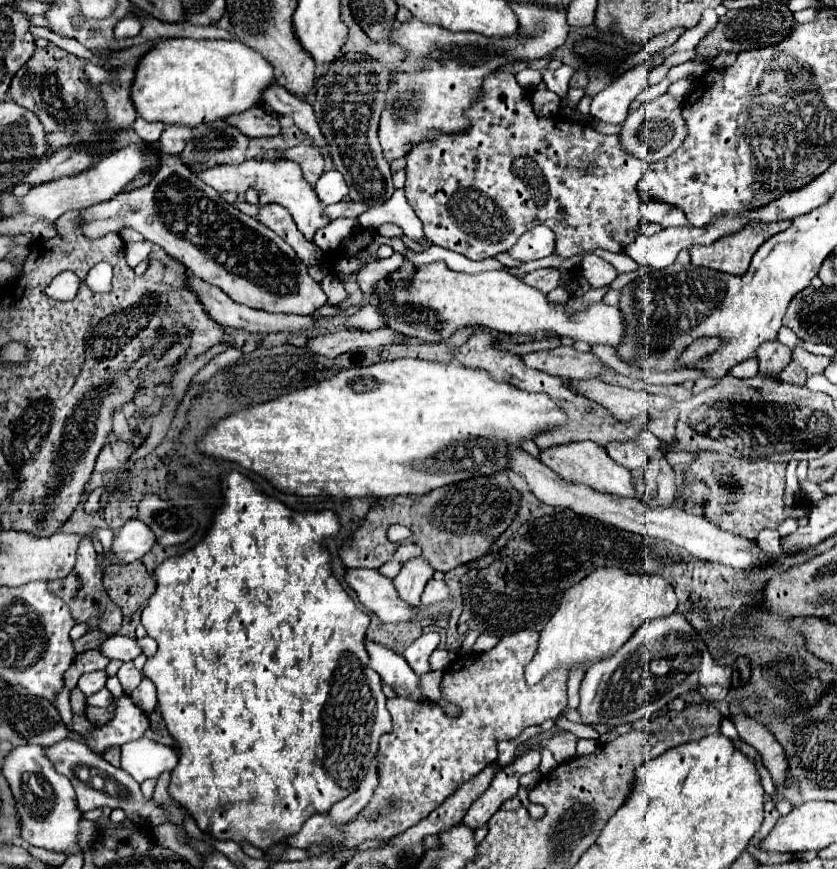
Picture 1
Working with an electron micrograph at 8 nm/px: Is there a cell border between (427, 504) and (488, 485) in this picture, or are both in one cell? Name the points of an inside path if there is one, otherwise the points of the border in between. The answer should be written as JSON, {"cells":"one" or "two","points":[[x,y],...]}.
{"cells":"one","points":[[458,489]]}

